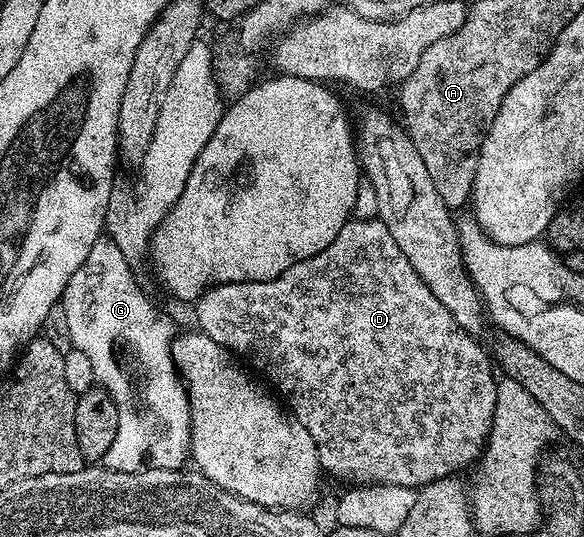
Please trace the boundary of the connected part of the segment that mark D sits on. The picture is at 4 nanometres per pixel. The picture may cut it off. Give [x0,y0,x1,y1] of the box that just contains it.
[193,218,498,490]

